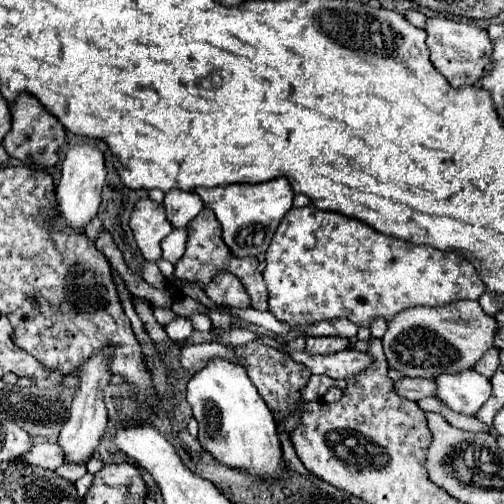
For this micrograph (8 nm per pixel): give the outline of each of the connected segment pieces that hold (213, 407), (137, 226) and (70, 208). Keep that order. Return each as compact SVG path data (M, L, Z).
M212 358L198 374L190 378L186 400L200 426L198 440L214 458L226 466L260 474L260 478L284 474L276 420L240 364L224 358Z
M150 198L138 200L130 218L130 226L144 258L148 262L158 262L162 258L160 242L174 230L174 226L166 218L164 206Z
M76 144L76 146L68 148L66 158L62 162L62 178L60 178L60 184L56 186L58 210L60 210L62 218L66 220L66 226L70 226L72 230L84 232L86 224L98 212L100 200L102 200L100 194L102 194L106 174L108 174L108 170L106 170L104 154L100 152L98 146L94 146L94 144Z

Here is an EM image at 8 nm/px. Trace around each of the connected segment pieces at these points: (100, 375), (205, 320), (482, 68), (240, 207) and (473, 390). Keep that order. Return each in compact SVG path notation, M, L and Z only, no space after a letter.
M114 346L104 348L102 352L92 354L78 368L80 370L80 384L76 388L76 396L74 396L74 402L72 402L72 408L70 408L70 418L64 424L64 428L60 432L60 438L58 438L58 444L64 448L68 462L88 462L92 458L94 450L98 448L98 442L100 442L100 438L106 430L108 416L106 416L106 406L104 406L102 394L104 394L104 390L108 388L108 384L114 376L112 370L110 370L112 352L114 352Z
M192 314L190 316L190 320L196 330L200 330L202 332L208 332L213 329L212 323L207 315L203 314Z
M430 16L426 20L426 46L430 50L430 60L436 66L436 70L456 88L460 86L474 86L480 76L486 74L492 54L492 44L484 28L468 24L468 22L456 22L446 16Z
M274 178L270 182L260 184L228 184L216 188L196 188L196 192L200 194L204 206L216 214L222 226L224 242L238 258L258 256L260 252L268 250L270 240L284 214L292 208L294 198L294 192L286 178Z
M474 368L460 374L440 374L436 376L436 386L436 398L452 412L464 416L476 416L492 394L490 380Z

